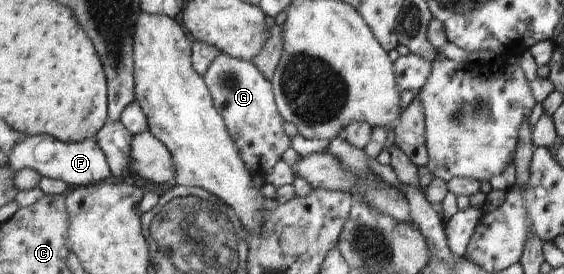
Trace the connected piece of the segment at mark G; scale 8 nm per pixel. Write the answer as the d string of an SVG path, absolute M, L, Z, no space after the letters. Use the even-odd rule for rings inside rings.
M220 53L208 66L203 78L214 98L215 108L224 118L228 133L244 158L244 164L252 170L252 176L256 176L256 188L260 188L266 184L265 173L270 172L272 166L280 160L280 154L290 148L290 138L282 130L284 120L275 104L271 82L251 61L236 59L225 53Z

